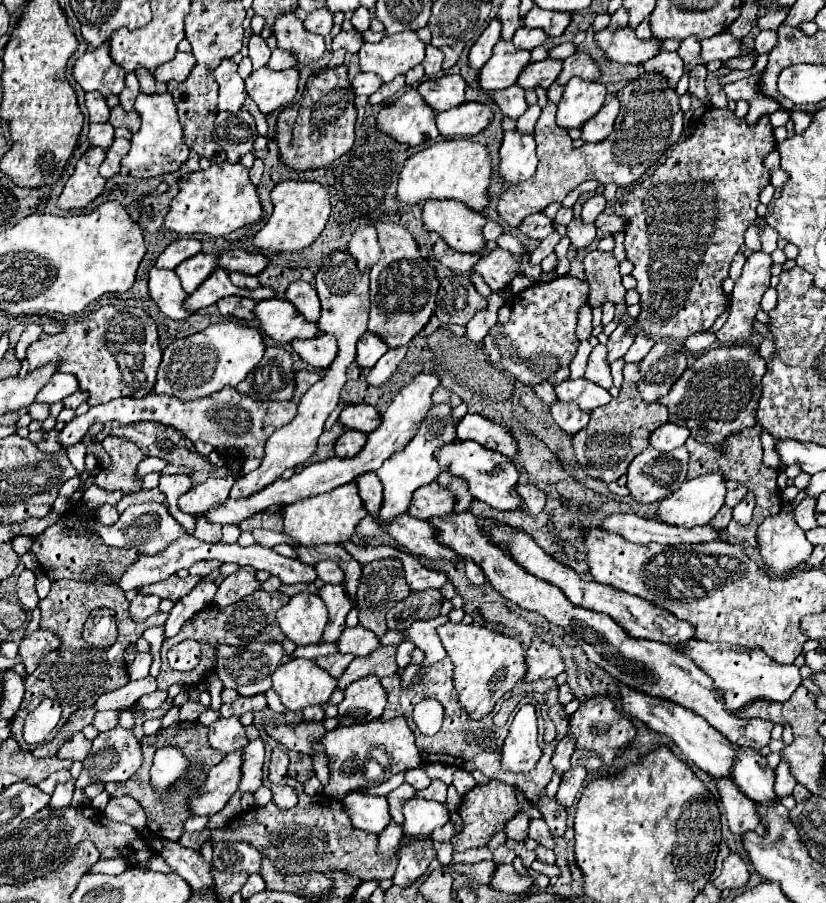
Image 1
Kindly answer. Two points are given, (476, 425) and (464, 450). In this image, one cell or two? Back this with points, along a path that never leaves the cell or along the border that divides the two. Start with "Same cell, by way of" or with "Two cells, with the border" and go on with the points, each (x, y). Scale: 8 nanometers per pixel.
Two cells, with the border (457, 439), (475, 441), (480, 443), (482, 447), (497, 451), (504, 455), (504, 457), (509, 457), (512, 460)

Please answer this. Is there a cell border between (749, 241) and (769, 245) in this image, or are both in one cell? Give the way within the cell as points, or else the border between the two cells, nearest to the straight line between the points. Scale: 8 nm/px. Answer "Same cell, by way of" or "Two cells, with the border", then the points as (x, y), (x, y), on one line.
Two cells, with the border (760, 250), (760, 231), (761, 226), (765, 224)

